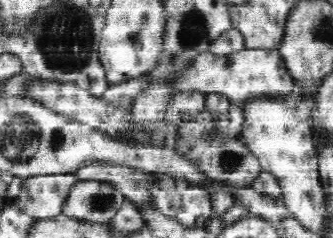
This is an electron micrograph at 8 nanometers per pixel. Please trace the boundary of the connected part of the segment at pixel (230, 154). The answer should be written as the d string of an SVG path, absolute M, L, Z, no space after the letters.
M201 109L191 120L183 120L176 125L175 152L183 155L197 171L201 171L211 181L222 181L226 186L237 189L249 187L252 180L262 171L260 160L245 144L240 134L225 136L218 128L221 114Z

